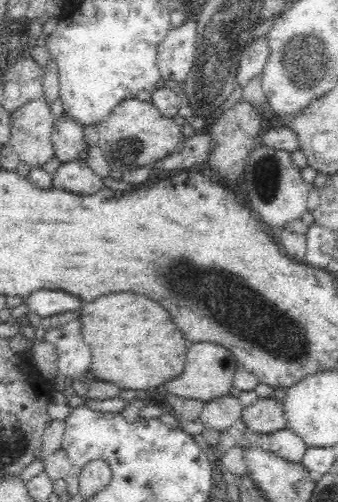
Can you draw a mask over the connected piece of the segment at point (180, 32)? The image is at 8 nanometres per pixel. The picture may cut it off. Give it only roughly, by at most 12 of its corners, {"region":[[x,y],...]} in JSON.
{"region":[[187,16],[159,43],[163,80],[183,85],[195,62],[195,19]]}

